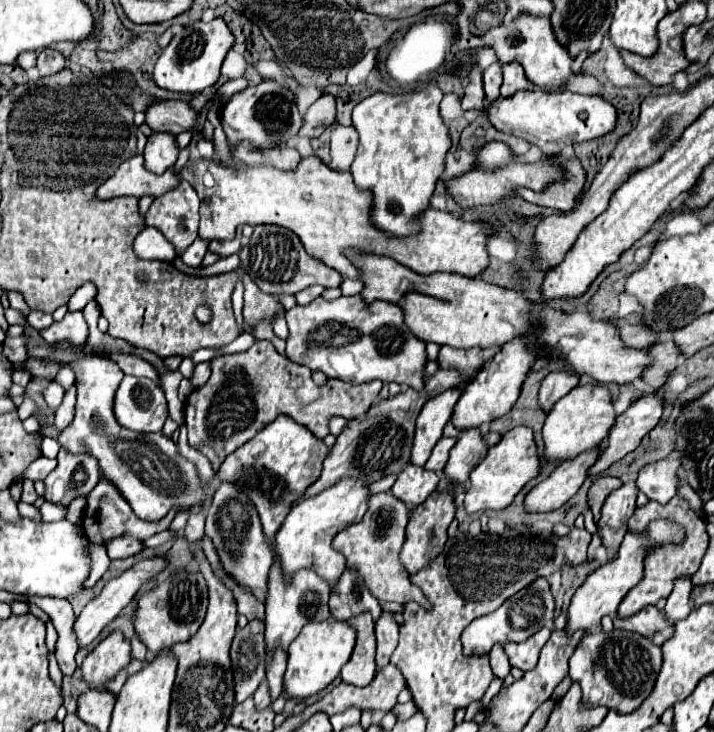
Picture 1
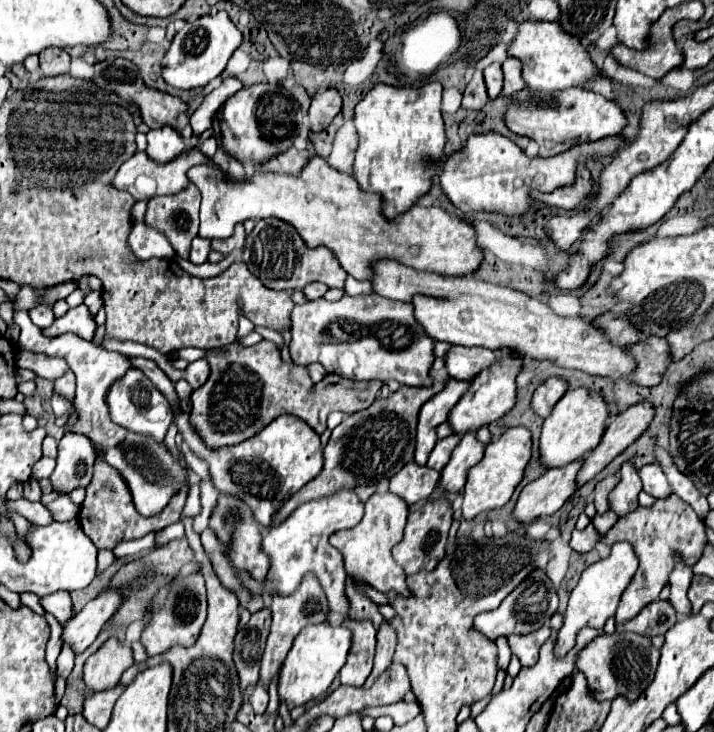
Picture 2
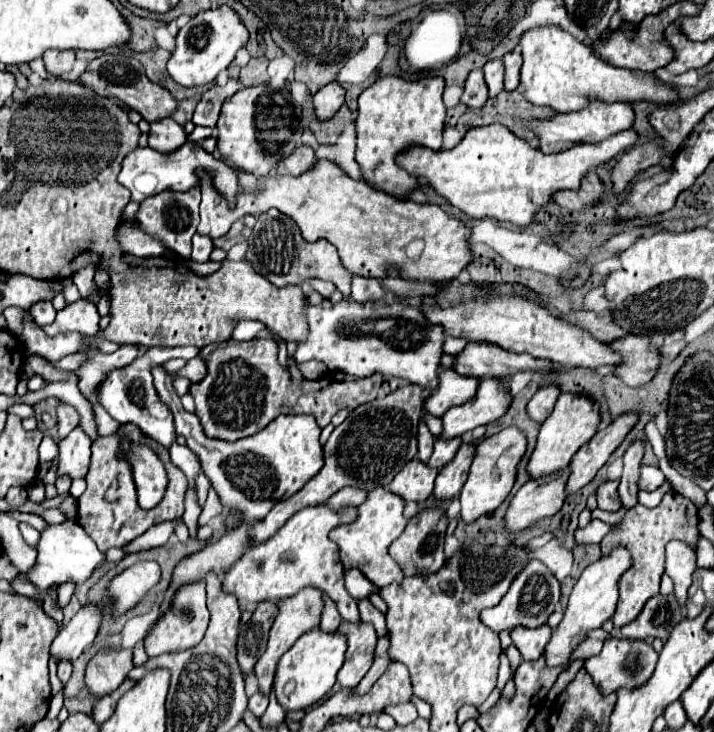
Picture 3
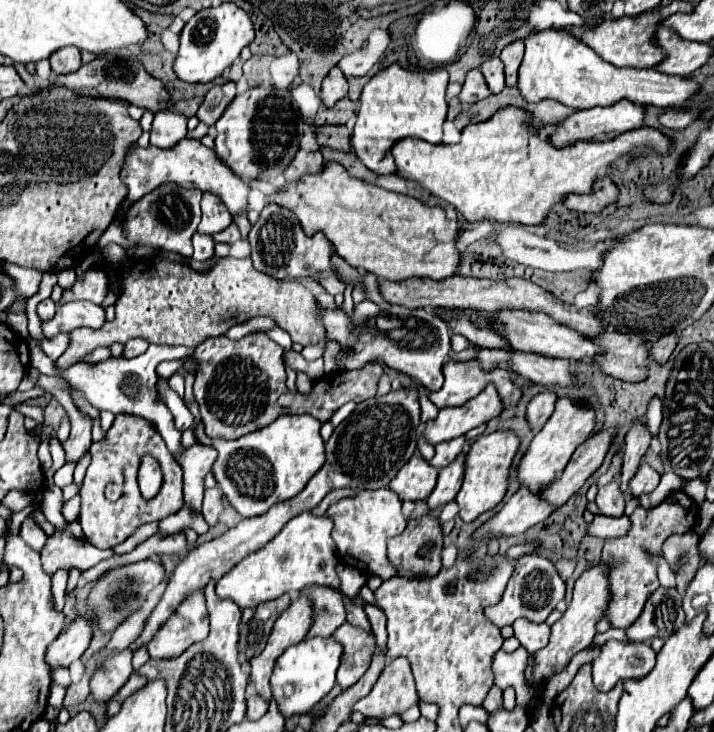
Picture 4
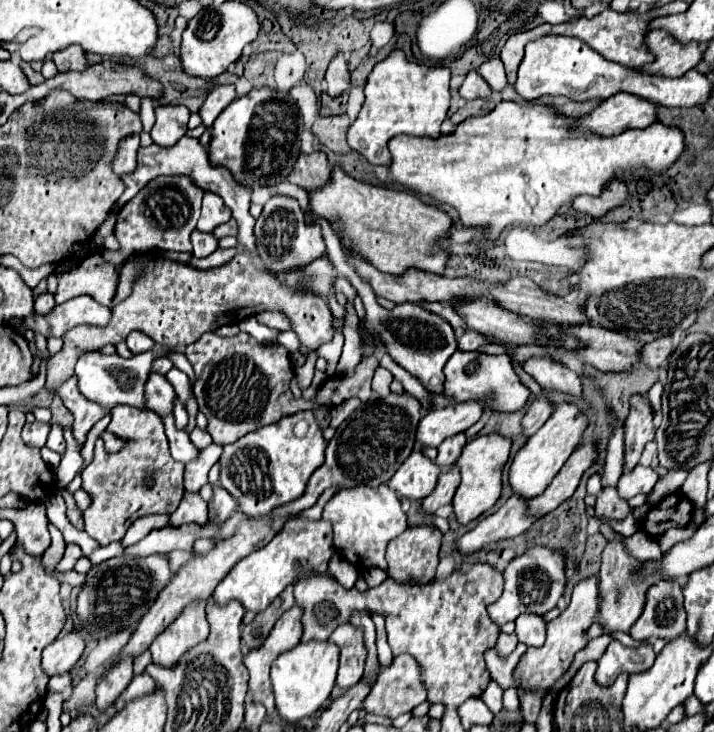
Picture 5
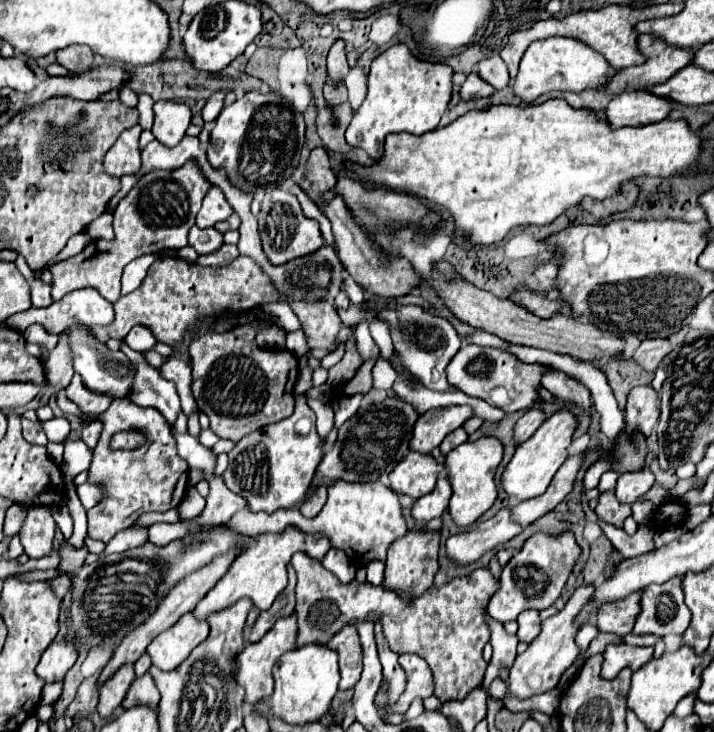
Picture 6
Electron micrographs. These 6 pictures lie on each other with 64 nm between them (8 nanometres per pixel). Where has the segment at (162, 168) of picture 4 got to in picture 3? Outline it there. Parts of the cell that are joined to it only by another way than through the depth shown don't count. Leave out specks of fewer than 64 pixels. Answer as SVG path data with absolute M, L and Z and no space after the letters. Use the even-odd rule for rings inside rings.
M186 142L182 148L178 148L172 154L160 154L152 148L136 148L134 152L126 156L126 160L123 160L118 182L130 190L131 200L142 202L147 197L164 192L164 190L184 192L184 190L190 190L192 186L198 186L198 178L196 178L198 168L212 174L212 182L218 188L218 192L224 192L226 200L232 204L232 200L238 194L238 178L236 178L234 168L216 160L200 144L194 144L194 142Z

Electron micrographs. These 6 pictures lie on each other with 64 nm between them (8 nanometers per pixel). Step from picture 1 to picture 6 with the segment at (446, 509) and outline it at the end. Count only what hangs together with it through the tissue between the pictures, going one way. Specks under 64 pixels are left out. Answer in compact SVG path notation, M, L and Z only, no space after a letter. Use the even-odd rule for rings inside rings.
M408 530L400 540L394 540L388 548L384 586L396 590L404 598L420 596L424 590L432 586L434 574L438 572L438 546L440 534L430 530Z

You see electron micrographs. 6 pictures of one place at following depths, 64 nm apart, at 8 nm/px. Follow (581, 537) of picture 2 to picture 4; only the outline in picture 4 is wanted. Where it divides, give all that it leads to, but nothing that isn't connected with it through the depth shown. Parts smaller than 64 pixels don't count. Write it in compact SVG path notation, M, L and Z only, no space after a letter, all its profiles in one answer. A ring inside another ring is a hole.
M594 516L586 534L596 538L618 538L618 536L624 536L628 528L630 528L630 520L626 516L620 516L620 518Z

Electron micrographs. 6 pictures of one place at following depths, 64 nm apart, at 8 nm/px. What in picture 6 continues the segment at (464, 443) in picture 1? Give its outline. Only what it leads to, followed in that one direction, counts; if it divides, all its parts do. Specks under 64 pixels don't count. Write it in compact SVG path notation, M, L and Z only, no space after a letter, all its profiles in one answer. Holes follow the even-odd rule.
M440 476L436 488L428 494L416 500L412 508L412 516L418 524L426 524L432 518L442 516L442 512L448 508L448 500L452 496L452 484L448 484L448 476Z

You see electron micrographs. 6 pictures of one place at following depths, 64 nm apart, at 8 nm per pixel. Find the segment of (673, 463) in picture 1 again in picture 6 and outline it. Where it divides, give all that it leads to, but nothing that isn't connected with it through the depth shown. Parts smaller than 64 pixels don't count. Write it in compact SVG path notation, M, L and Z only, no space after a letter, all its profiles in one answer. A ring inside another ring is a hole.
M642 468L638 472L624 472L616 484L616 496L620 502L632 504L652 486L654 486L654 474L650 472L650 468Z

